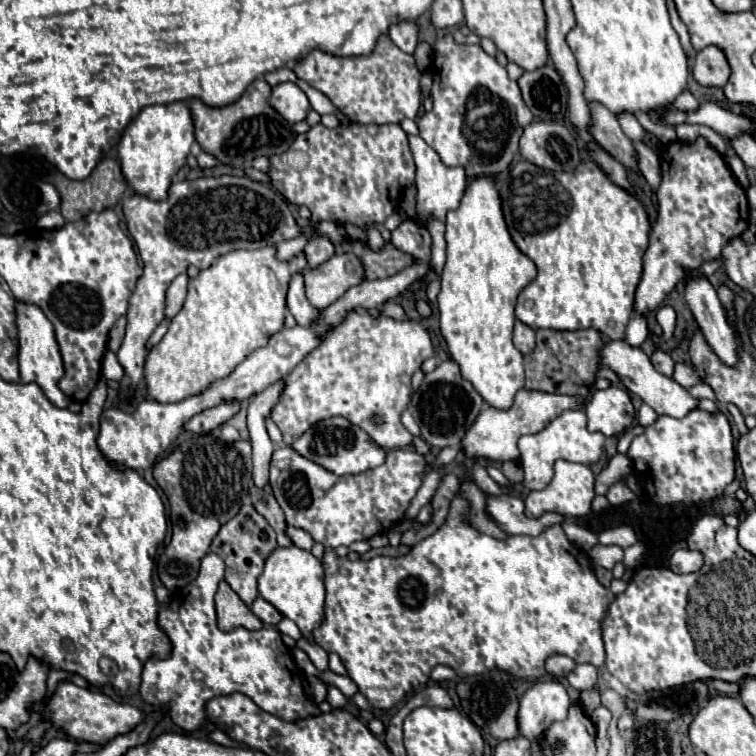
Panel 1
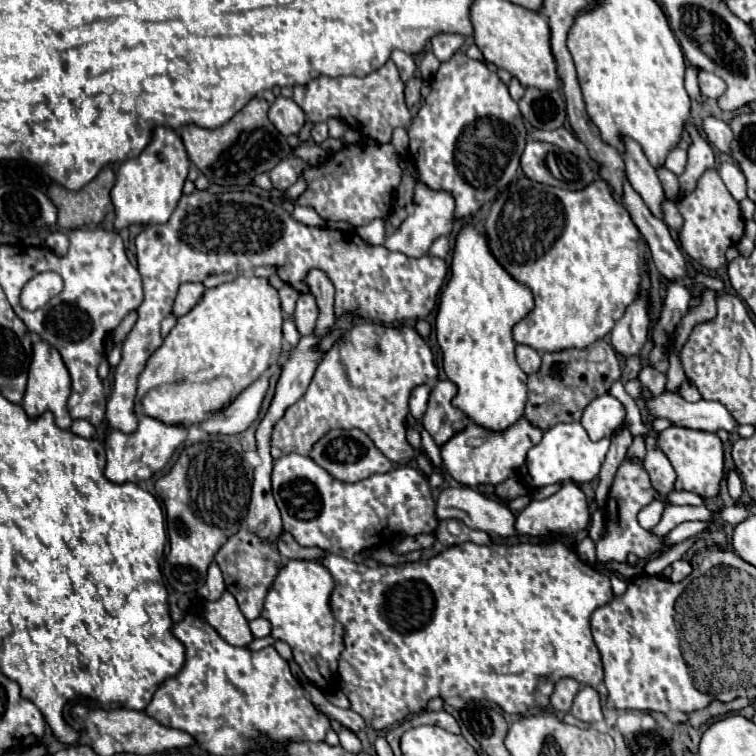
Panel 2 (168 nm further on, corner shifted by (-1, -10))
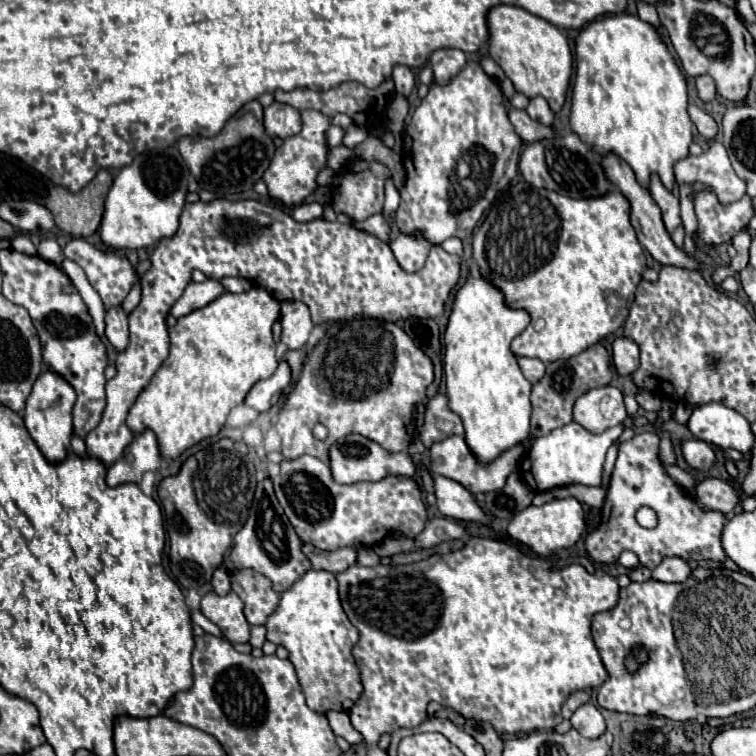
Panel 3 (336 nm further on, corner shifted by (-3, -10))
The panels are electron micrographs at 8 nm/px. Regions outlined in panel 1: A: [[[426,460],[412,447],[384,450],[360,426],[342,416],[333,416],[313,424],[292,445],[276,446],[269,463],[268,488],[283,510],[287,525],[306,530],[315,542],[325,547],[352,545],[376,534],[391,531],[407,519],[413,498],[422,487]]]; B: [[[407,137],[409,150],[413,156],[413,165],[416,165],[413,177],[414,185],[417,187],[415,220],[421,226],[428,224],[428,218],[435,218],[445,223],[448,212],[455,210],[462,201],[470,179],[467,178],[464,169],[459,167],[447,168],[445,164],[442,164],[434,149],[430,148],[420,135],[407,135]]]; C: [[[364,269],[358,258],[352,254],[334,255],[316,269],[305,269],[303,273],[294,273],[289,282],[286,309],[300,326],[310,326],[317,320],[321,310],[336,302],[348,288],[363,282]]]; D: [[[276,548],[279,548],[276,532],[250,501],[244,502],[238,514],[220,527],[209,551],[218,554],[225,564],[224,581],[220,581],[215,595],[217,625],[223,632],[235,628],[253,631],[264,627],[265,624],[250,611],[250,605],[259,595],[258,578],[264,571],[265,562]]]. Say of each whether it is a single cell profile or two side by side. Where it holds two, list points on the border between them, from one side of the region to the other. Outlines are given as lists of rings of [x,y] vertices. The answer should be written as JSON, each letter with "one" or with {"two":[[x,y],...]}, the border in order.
{"A":{"two":[[290,447],[337,475],[360,473],[380,465],[387,451]]},"B":"one","C":{"two":[[303,273],[304,296],[314,308],[320,311]]},"D":{"two":[[224,581],[236,594],[249,607]]}}

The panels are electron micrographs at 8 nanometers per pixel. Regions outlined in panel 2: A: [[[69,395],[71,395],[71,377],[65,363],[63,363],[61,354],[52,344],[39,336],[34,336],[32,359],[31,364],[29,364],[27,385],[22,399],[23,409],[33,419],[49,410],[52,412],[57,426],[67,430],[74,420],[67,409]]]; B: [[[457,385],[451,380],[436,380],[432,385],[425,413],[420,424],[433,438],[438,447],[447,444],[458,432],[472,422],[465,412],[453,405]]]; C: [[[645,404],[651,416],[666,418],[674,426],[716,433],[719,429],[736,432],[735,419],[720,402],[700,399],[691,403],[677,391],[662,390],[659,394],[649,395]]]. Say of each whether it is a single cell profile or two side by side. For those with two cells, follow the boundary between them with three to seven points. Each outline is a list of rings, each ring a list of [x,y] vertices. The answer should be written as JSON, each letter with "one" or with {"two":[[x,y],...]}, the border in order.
{"A":"one","B":"one","C":"one"}

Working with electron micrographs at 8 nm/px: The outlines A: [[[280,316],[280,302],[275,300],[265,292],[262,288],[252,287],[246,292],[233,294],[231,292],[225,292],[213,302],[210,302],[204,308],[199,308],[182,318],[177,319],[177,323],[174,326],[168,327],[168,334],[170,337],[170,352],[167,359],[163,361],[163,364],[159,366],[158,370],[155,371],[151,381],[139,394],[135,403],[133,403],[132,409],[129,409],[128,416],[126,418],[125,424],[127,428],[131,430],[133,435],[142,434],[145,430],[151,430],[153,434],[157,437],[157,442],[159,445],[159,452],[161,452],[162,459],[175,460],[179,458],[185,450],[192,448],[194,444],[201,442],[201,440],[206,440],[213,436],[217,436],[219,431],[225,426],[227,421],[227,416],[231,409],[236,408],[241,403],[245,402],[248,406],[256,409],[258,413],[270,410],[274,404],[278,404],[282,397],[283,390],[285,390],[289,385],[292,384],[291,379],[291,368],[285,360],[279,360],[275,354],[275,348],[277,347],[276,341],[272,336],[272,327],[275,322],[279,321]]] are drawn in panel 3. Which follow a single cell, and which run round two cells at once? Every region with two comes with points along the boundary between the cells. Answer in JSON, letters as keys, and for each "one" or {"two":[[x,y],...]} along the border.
{"A":{"two":[[279,360],[269,377],[259,379],[248,390],[244,401]]}}

